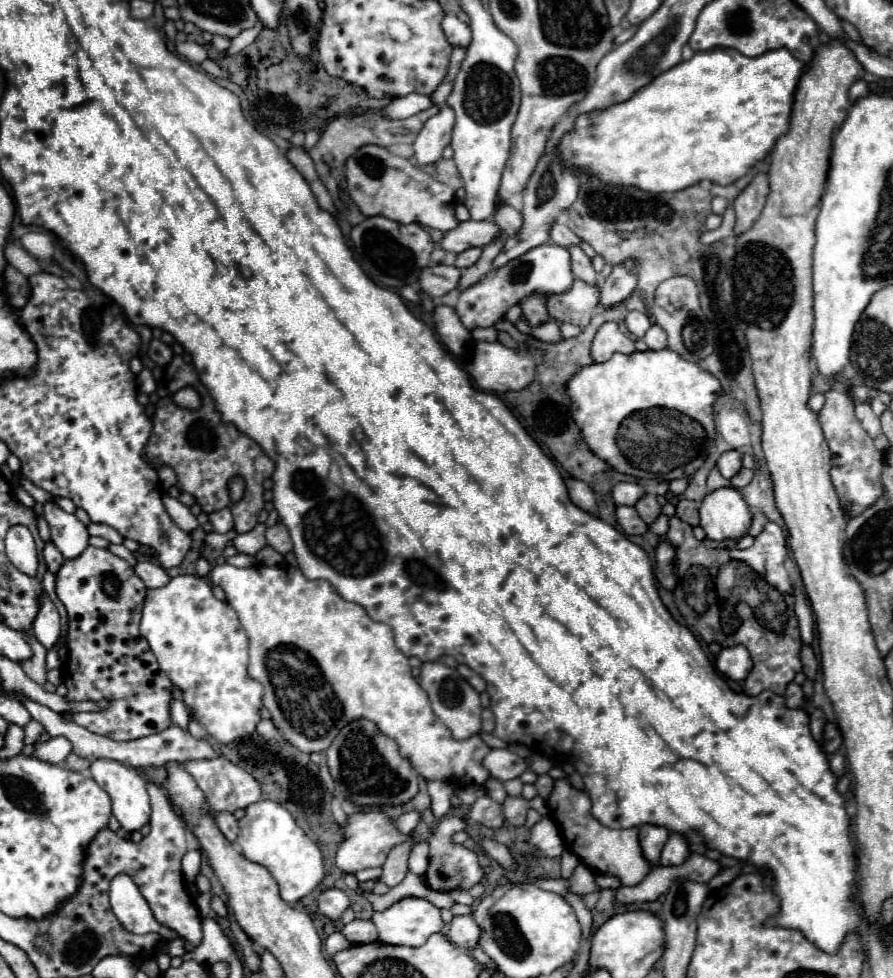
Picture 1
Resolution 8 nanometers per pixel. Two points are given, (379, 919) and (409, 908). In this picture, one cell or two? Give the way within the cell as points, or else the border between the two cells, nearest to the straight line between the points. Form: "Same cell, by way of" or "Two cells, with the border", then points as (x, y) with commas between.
Same cell, by way of (395, 922)

